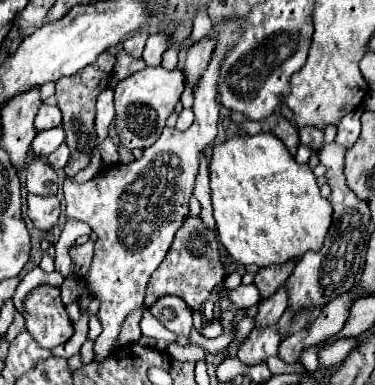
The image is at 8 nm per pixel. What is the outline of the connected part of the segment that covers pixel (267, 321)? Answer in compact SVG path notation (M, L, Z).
M286 285L276 291L276 295L270 295L268 299L262 299L258 303L260 311L256 315L256 327L248 335L248 339L242 343L238 349L238 359L244 365L258 365L264 359L278 355L278 345L280 345L280 335L276 321L288 307L288 289Z

